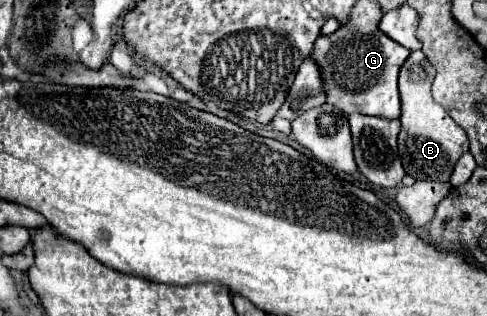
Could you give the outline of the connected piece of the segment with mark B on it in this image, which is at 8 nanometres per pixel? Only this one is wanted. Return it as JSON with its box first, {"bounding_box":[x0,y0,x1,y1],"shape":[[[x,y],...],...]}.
{"bounding_box":[398,51,470,181],"shape":[[[422,51],[410,53],[406,63],[400,69],[398,89],[402,101],[402,131],[398,135],[398,151],[402,157],[402,165],[408,175],[414,179],[428,179],[428,181],[448,181],[456,161],[462,153],[468,151],[470,141],[466,131],[456,125],[456,121],[446,113],[442,105],[432,99],[430,85],[434,81],[434,67],[426,59]]]}

